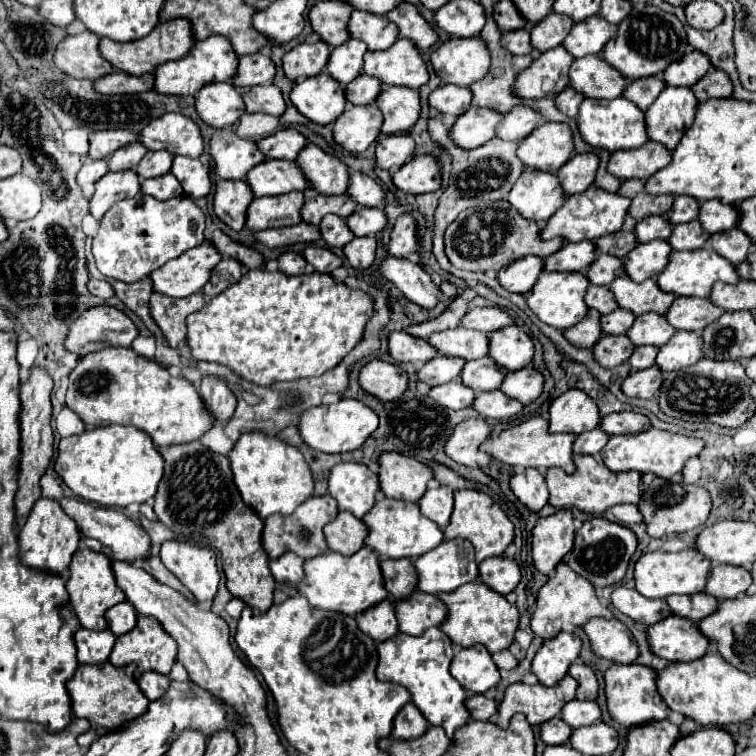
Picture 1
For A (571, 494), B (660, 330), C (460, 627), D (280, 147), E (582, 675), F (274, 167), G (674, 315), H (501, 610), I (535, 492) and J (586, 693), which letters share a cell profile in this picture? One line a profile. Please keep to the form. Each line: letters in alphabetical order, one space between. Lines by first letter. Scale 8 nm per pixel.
A
B
C H
D
E J
F
G
I

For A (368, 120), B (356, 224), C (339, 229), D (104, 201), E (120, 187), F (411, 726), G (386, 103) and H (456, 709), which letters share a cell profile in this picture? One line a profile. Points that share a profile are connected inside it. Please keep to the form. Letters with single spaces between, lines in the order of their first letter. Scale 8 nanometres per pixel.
A
B
C
D E
F
G
H

